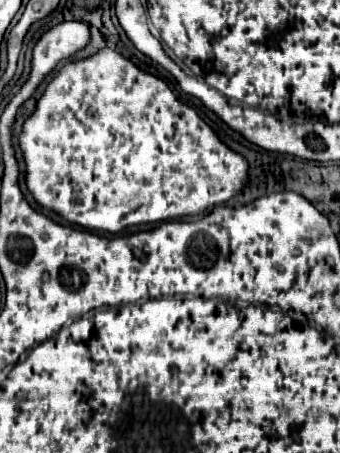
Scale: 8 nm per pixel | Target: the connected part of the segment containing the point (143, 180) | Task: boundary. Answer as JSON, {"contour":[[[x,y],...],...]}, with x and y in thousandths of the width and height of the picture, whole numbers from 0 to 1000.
{"contour":[[[291,106],[279,119],[238,128],[238,132],[203,132],[191,146],[168,155],[168,163],[144,177],[132,203],[103,230],[103,247],[68,269],[62,291],[56,291],[56,327],[74,353],[74,406],[79,419],[91,424],[97,442],[121,459],[144,459],[168,468],[191,490],[215,499],[238,499],[250,508],[285,508],[285,512],[321,512],[321,517],[350,517],[385,499],[426,499],[426,494],[468,494],[468,490],[497,490],[544,477],[579,477],[597,472],[603,464],[662,450],[685,433],[709,428],[732,402],[732,358],[685,336],[674,322],[662,322],[644,300],[626,291],[626,283],[585,260],[585,252],[538,230],[532,221],[515,216],[515,208],[471,170],[438,163],[397,146],[379,128],[350,119],[332,106]]]}

